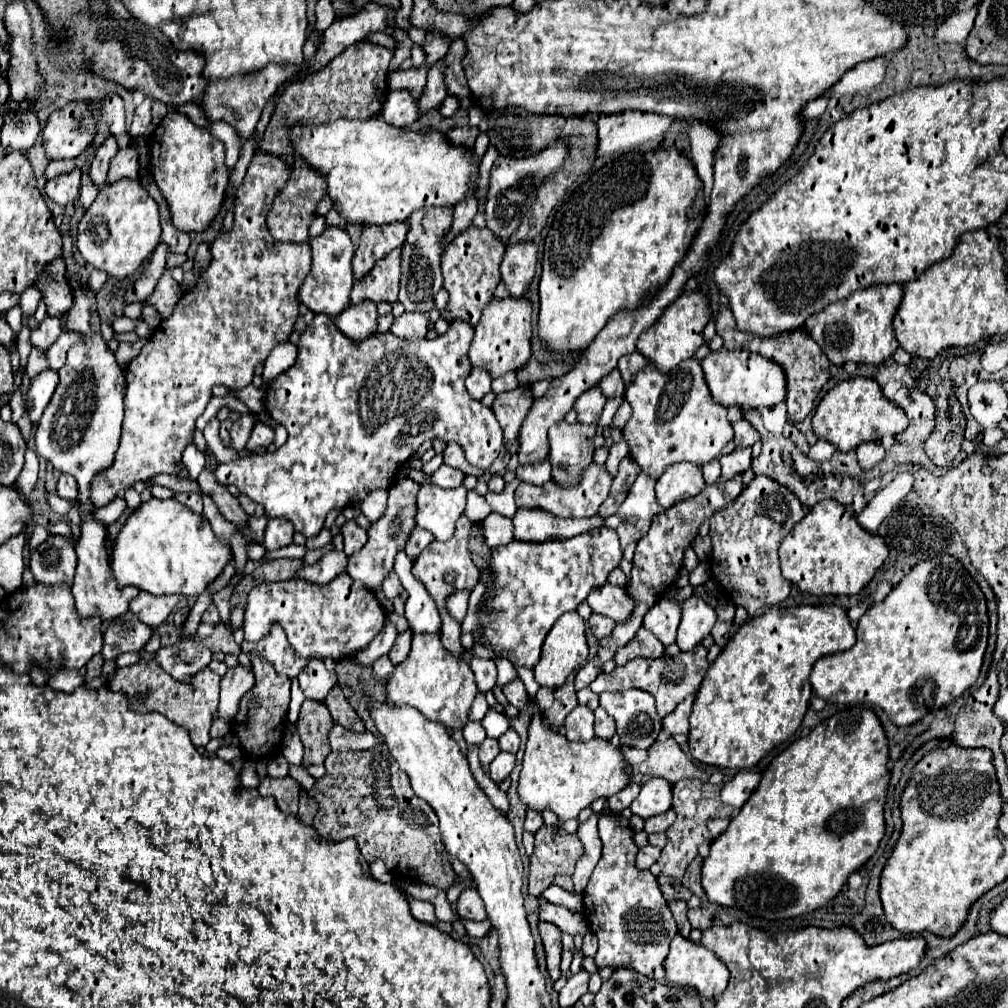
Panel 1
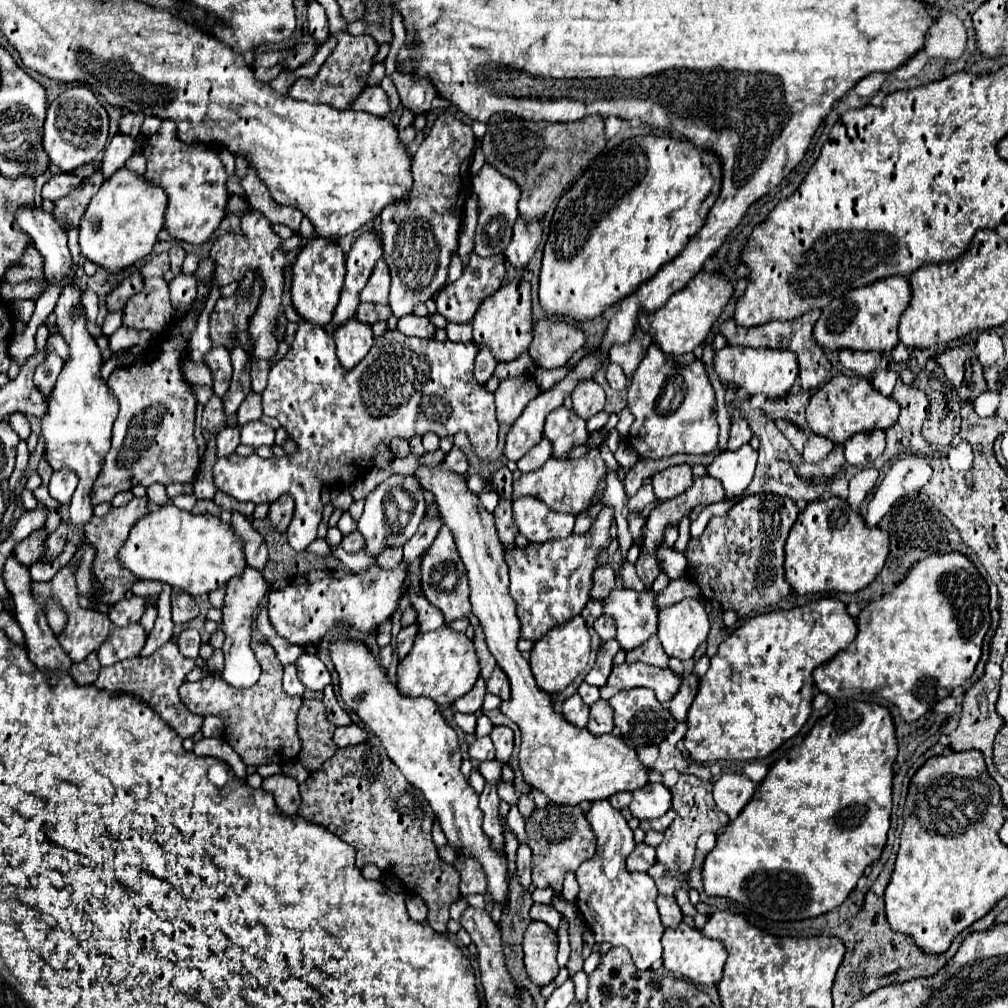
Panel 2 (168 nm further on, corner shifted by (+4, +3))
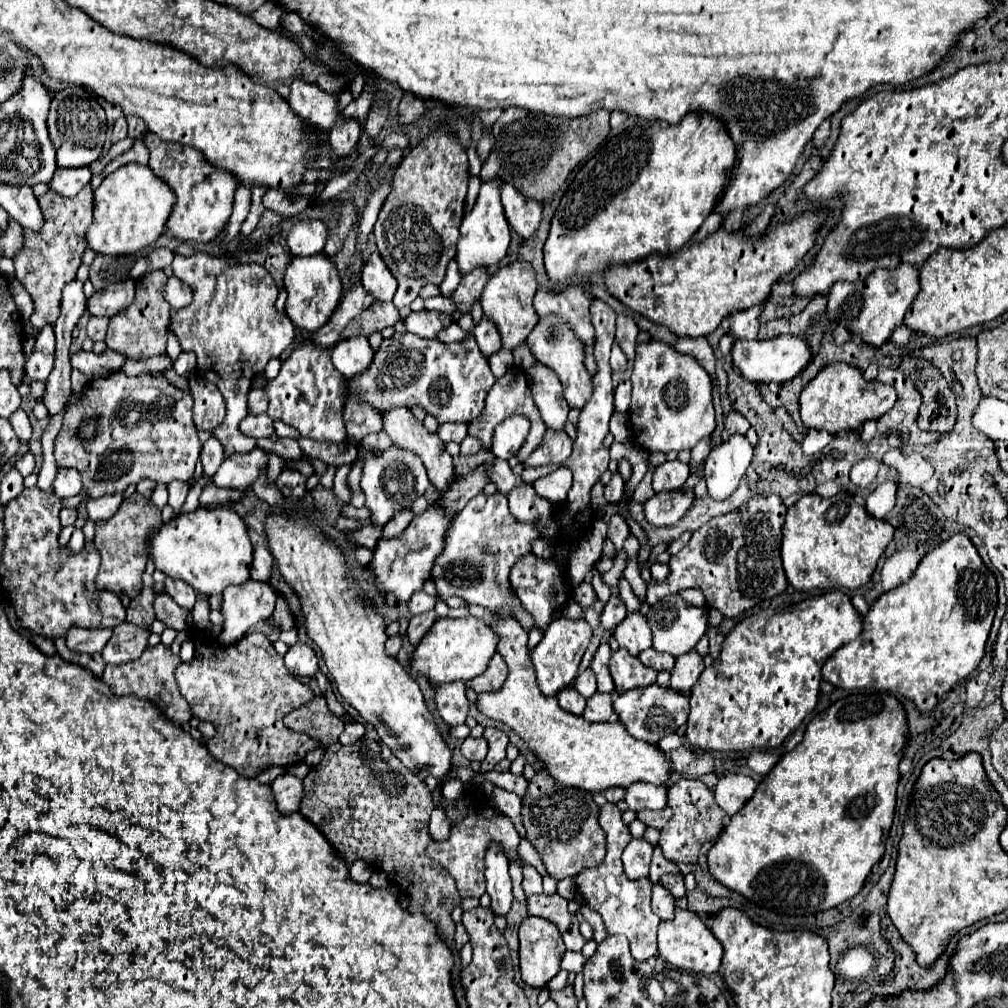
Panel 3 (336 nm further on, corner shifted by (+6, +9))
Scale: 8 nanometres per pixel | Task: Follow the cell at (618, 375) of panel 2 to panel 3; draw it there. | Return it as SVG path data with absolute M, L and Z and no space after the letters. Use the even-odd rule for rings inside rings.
M617 343L611 349L611 367L613 367L613 371L625 371L627 369L627 357L623 355L623 351Z

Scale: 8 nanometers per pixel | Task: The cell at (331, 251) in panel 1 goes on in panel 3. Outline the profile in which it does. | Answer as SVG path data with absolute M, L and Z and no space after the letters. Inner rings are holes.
M323 253L311 255L311 257L295 257L285 271L285 289L287 289L285 313L289 315L295 327L307 333L315 333L319 327L327 323L335 307L339 305L339 299L343 293L339 271L335 269L333 261Z

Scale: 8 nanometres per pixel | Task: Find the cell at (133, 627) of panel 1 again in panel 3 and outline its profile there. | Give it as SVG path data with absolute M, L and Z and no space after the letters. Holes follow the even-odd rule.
M127 621L117 625L113 629L113 637L109 639L109 643L103 649L105 663L121 665L121 663L129 663L129 661L139 659L147 647L149 635L151 635L149 629L137 627Z

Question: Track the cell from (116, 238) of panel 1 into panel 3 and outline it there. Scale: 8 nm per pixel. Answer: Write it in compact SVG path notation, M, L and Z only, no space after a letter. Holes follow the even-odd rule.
M123 165L95 189L93 225L87 233L87 245L101 255L133 255L159 239L173 205L175 193L147 165Z

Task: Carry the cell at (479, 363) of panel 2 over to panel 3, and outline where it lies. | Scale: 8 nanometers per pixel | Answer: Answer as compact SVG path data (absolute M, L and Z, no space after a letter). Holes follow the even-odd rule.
M483 317L483 319L475 325L473 335L475 335L477 345L479 345L479 349L483 351L483 355L485 355L485 357L493 355L493 353L501 347L499 331L497 331L495 323L491 323L491 319L487 319L487 317Z

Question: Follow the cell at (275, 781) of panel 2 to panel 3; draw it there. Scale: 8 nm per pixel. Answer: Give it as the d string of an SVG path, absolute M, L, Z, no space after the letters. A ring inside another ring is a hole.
M281 775L273 781L273 795L277 801L277 811L283 815L299 811L299 803L303 797L303 781L293 775Z

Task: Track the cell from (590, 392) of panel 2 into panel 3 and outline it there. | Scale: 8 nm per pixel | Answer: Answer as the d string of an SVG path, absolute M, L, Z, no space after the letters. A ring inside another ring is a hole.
M547 315L547 317L539 319L535 329L527 337L527 345L539 363L551 367L557 373L569 407L581 409L587 403L587 399L591 397L593 385L591 385L591 377L589 377L585 363L583 363L585 361L585 353L583 353L585 347L583 347L583 343L579 343L579 339L575 339L575 333L571 333L567 323L563 323L563 319L559 319L557 315Z

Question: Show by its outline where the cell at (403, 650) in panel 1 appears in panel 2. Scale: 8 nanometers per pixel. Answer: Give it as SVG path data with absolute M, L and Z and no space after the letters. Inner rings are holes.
M409 625L409 627L403 627L403 629L399 631L399 635L397 635L397 639L395 639L399 659L403 659L403 657L409 653L409 649L413 647L415 635L417 635L417 625Z

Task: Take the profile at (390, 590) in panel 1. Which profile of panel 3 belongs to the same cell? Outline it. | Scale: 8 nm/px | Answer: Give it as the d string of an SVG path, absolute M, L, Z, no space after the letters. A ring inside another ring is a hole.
M401 511L399 515L395 515L395 519L391 519L391 523L387 523L387 527L383 527L383 537L399 535L401 531L407 529L407 525L411 523L411 519L413 519L411 511Z

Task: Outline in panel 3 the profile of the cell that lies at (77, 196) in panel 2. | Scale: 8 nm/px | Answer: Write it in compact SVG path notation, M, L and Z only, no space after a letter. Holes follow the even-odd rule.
M83 187L83 191L79 191L79 195L67 199L67 197L57 197L55 191L47 191L45 195L41 195L39 199L39 207L43 211L43 227L33 233L33 231L23 231L23 251L19 251L19 255L15 255L15 275L17 275L17 281L29 291L31 299L33 299L33 305L35 305L35 311L31 315L31 325L33 327L43 327L43 323L51 323L55 325L55 319L59 317L59 303L61 303L61 291L63 287L75 279L75 273L77 273L77 267L81 265L81 257L83 257L83 251L85 251L85 235L87 235L87 229L89 225L93 223L93 191L91 187Z

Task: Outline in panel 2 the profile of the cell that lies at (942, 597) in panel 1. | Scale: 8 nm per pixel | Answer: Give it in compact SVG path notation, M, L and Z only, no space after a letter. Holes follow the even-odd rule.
M955 551L929 555L921 559L891 593L881 595L881 599L871 601L861 609L855 641L831 661L819 665L813 671L813 681L817 689L829 697L849 697L855 689L875 693L877 697L893 703L899 709L901 719L911 723L925 715L935 703L949 697L955 687L963 685L973 675L989 623L989 589L973 563Z

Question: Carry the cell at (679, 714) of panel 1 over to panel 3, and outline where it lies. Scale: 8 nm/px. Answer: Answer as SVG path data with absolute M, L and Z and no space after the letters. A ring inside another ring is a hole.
M693 649L683 657L675 659L675 667L671 671L671 687L683 693L689 693L691 687L697 683L699 675L703 673L703 657Z

